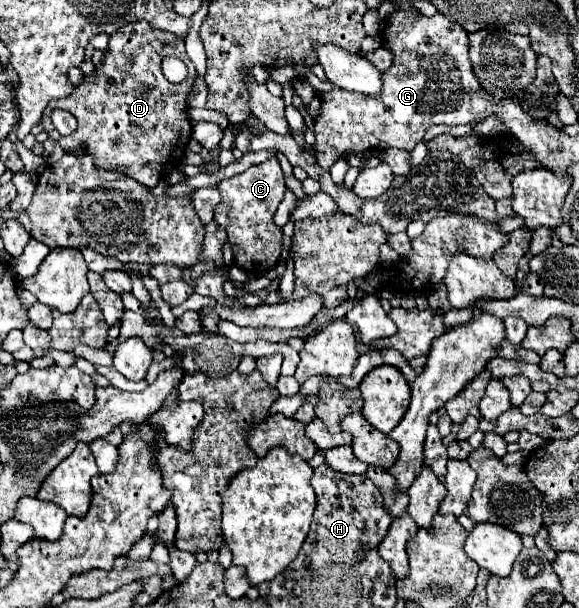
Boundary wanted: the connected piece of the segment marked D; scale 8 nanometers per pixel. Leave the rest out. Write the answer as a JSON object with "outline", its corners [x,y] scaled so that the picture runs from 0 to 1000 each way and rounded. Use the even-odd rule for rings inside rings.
{"outline":[[[230,36],[230,39],[209,43],[209,49],[202,49],[188,63],[188,76],[181,82],[174,109],[168,112],[168,125],[171,128],[164,135],[136,138],[123,158],[95,164],[78,178],[74,197],[71,197],[78,217],[85,220],[85,227],[98,230],[112,250],[130,250],[140,237],[150,237],[150,250],[157,250],[164,257],[164,270],[171,276],[185,276],[185,280],[206,276],[209,283],[216,283],[219,289],[226,289],[240,303],[247,303],[254,309],[268,309],[268,303],[278,293],[285,293],[295,280],[302,280],[302,273],[316,263],[320,243],[330,230],[330,197],[323,188],[320,161],[323,161],[323,151],[330,148],[333,135],[340,132],[340,115],[320,86],[316,63],[306,63],[302,56],[292,56],[292,53],[264,49],[254,36]],[[285,92],[309,92],[323,105],[326,122],[313,138],[295,138],[282,125],[278,99]],[[92,178],[119,181],[133,194],[136,207],[133,207],[130,220],[105,224],[95,214],[95,207],[88,204],[88,181]]]}

